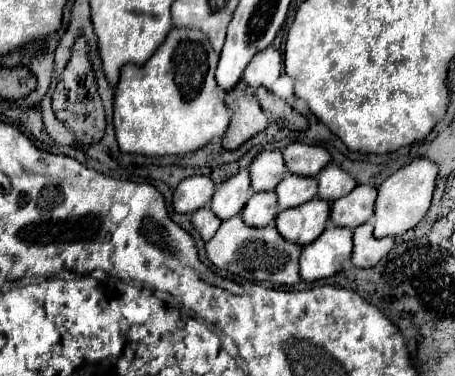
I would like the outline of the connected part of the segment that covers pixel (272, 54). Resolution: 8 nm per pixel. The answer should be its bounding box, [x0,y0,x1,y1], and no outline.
[242,46,282,90]

